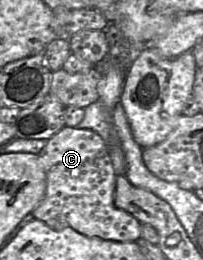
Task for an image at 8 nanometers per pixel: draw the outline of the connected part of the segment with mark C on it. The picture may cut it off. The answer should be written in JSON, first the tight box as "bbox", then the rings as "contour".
{"bbox":[32,126,141,243],"contour":[[[64,126],[47,140],[39,154],[46,174],[46,193],[41,202],[32,211],[33,217],[55,228],[71,228],[91,238],[121,243],[135,243],[141,237],[141,224],[126,211],[114,204],[116,173],[112,164],[107,143],[99,134],[90,129]]]}

